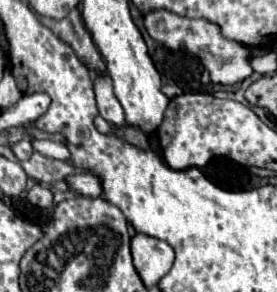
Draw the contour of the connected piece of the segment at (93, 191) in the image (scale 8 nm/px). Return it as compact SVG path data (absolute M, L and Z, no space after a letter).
M92 172L68 176L68 186L74 188L74 192L78 192L82 196L98 198L102 194L102 180L96 174L92 174Z

